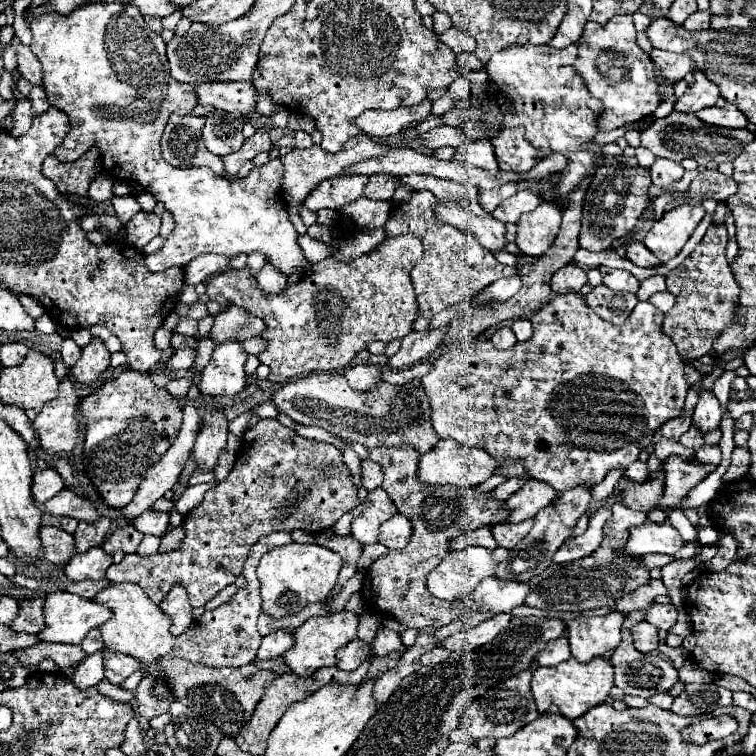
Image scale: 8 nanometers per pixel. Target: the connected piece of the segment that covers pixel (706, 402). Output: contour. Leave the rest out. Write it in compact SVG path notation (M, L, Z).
M701 389L697 407L693 411L695 427L699 427L703 433L709 433L719 427L721 417L723 417L723 407L721 407L719 399L709 389Z

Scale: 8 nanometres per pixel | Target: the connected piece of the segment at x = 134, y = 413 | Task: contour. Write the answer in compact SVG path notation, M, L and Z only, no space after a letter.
M163 365L155 375L139 375L139 371L127 369L117 379L107 381L97 393L81 399L79 411L85 425L83 465L91 485L107 505L125 507L131 503L147 467L171 447L179 433L183 411L177 397L165 389L173 379L171 373Z

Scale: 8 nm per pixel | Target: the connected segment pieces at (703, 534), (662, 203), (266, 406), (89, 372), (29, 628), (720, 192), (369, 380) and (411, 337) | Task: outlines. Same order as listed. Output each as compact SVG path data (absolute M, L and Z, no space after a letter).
M709 525L699 531L698 538L701 546L712 546L719 540L719 531L714 525Z
M665 193L665 195L661 195L661 197L655 199L655 203L653 203L653 219L655 219L655 221L657 221L659 217L663 217L667 203L671 203L673 199L675 199L673 193Z
M265 401L265 403L259 403L259 407L255 409L255 415L263 417L263 419L265 417L273 417L275 419L279 415L279 409L273 405L273 401Z
M93 339L87 347L83 347L81 361L73 367L71 373L77 383L91 385L101 373L105 373L111 367L109 361L111 361L111 353L107 351L107 347L99 339Z
M31 597L23 599L19 605L19 615L9 623L11 631L15 633L37 633L43 629L43 603L45 597Z
M709 169L699 173L687 191L687 195L695 201L703 201L703 199L727 201L733 193L737 193L737 183L729 175Z
M363 363L363 365L355 365L355 367L349 367L345 371L345 377L349 381L349 385L357 391L367 391L371 389L373 385L381 383L379 379L379 365L369 365L369 363Z
M441 327L441 329L435 329L435 333L409 333L403 341L401 341L401 349L387 359L387 365L391 369L405 369L405 367L411 367L413 363L425 359L429 353L433 353L439 343L441 343L441 337L445 335L447 327Z

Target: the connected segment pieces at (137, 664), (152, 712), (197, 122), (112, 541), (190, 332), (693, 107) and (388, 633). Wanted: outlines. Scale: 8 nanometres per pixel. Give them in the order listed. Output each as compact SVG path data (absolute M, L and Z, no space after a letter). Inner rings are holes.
M103 651L103 659L105 659L105 677L113 683L113 685L121 685L131 673L143 669L145 665L139 659L133 659L131 655L123 655L123 653L111 653L111 651Z
M143 677L139 687L137 687L137 693L135 693L135 701L137 701L137 711L139 715L145 719L145 721L151 721L153 717L161 715L161 713L167 713L169 711L169 705L175 701L175 695L169 691L165 699L157 699L153 695L153 685L157 681L153 677Z
M171 115L169 123L167 123L165 131L163 131L163 137L161 137L163 159L167 163L171 163L173 167L209 167L215 175L223 175L223 171L225 171L223 159L219 155L213 155L203 143L203 137L201 137L203 123L205 123L205 117Z
M127 525L127 527L121 527L115 533L111 533L101 547L107 553L113 553L113 551L135 553L137 547L139 547L139 543L141 543L141 539L143 539L143 533L139 533L133 525Z
M181 317L181 319L179 319L177 333L187 335L187 337L195 337L195 339L199 339L199 337L197 337L197 335L199 335L199 331L197 331L197 321L191 321L191 319L187 319L187 317Z
M695 71L693 77L695 77L695 81L677 99L675 111L697 113L703 107L713 107L717 103L717 99L719 99L719 87L715 83L711 83L701 71Z
M379 627L379 631L375 633L375 643L371 643L371 647L373 647L373 653L379 655L379 657L387 655L391 651L399 651L399 653L405 651L401 637L387 627Z

